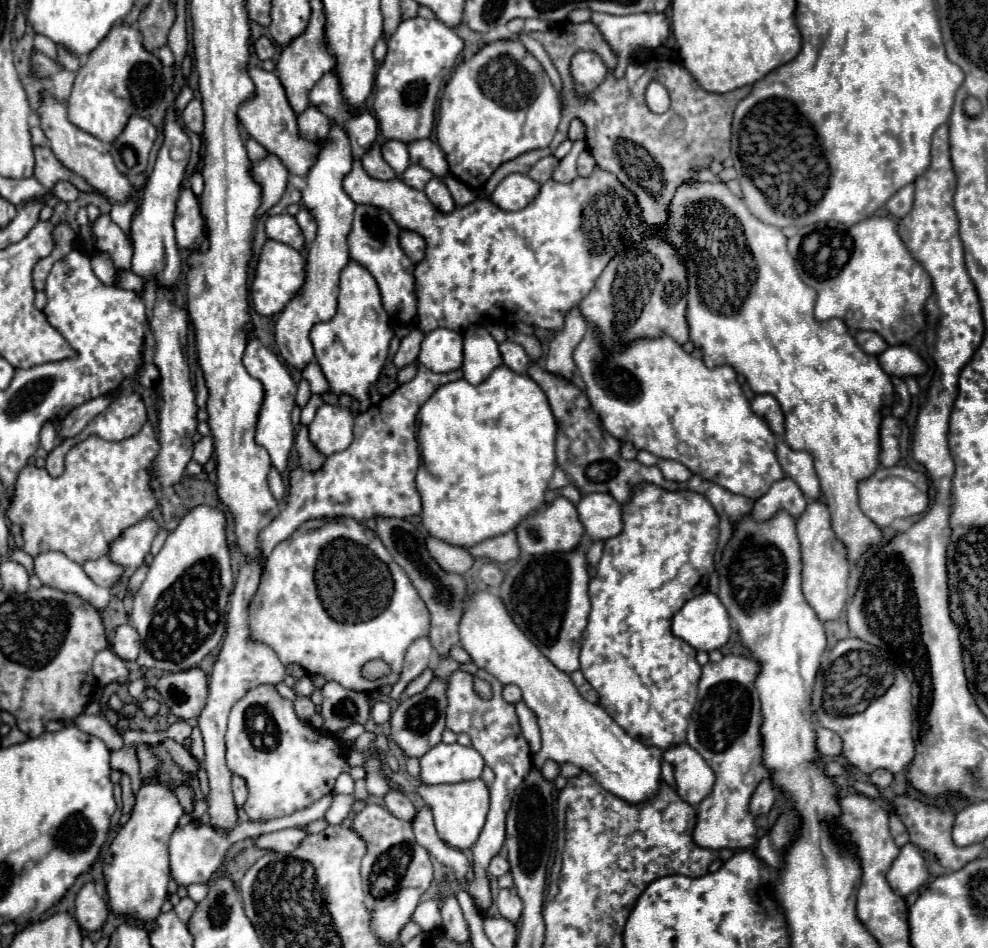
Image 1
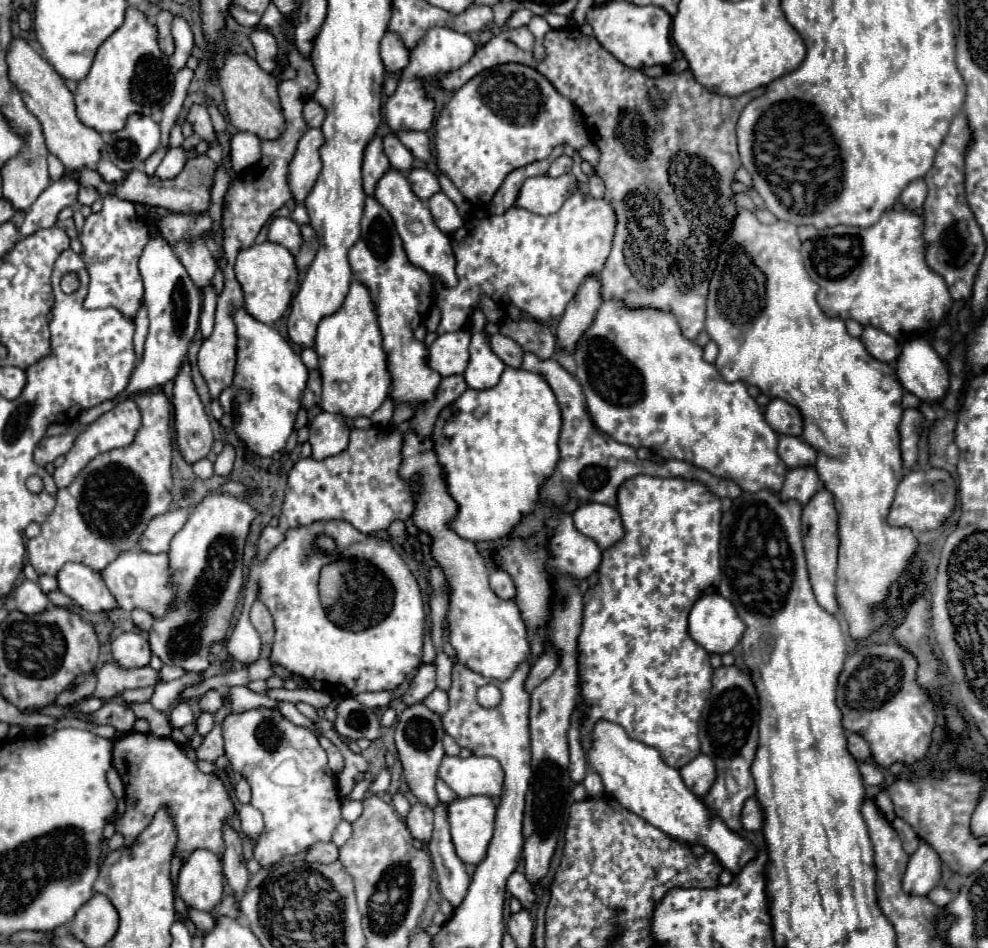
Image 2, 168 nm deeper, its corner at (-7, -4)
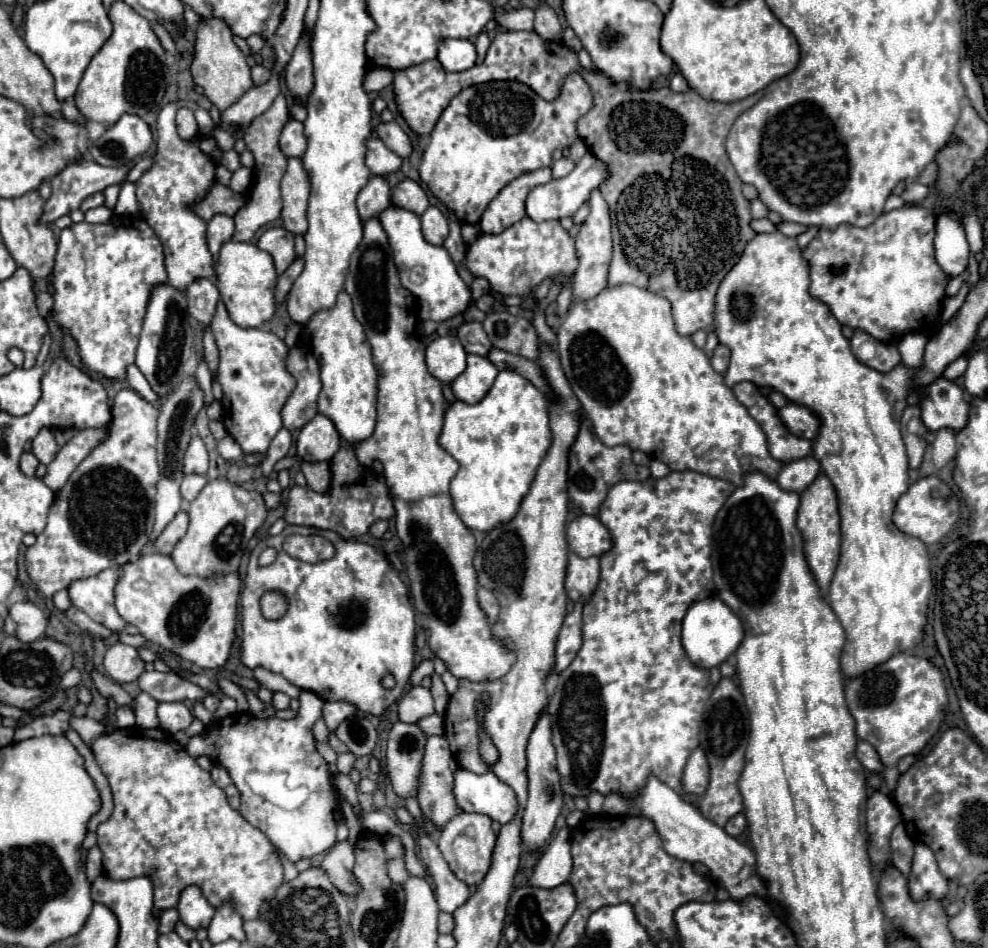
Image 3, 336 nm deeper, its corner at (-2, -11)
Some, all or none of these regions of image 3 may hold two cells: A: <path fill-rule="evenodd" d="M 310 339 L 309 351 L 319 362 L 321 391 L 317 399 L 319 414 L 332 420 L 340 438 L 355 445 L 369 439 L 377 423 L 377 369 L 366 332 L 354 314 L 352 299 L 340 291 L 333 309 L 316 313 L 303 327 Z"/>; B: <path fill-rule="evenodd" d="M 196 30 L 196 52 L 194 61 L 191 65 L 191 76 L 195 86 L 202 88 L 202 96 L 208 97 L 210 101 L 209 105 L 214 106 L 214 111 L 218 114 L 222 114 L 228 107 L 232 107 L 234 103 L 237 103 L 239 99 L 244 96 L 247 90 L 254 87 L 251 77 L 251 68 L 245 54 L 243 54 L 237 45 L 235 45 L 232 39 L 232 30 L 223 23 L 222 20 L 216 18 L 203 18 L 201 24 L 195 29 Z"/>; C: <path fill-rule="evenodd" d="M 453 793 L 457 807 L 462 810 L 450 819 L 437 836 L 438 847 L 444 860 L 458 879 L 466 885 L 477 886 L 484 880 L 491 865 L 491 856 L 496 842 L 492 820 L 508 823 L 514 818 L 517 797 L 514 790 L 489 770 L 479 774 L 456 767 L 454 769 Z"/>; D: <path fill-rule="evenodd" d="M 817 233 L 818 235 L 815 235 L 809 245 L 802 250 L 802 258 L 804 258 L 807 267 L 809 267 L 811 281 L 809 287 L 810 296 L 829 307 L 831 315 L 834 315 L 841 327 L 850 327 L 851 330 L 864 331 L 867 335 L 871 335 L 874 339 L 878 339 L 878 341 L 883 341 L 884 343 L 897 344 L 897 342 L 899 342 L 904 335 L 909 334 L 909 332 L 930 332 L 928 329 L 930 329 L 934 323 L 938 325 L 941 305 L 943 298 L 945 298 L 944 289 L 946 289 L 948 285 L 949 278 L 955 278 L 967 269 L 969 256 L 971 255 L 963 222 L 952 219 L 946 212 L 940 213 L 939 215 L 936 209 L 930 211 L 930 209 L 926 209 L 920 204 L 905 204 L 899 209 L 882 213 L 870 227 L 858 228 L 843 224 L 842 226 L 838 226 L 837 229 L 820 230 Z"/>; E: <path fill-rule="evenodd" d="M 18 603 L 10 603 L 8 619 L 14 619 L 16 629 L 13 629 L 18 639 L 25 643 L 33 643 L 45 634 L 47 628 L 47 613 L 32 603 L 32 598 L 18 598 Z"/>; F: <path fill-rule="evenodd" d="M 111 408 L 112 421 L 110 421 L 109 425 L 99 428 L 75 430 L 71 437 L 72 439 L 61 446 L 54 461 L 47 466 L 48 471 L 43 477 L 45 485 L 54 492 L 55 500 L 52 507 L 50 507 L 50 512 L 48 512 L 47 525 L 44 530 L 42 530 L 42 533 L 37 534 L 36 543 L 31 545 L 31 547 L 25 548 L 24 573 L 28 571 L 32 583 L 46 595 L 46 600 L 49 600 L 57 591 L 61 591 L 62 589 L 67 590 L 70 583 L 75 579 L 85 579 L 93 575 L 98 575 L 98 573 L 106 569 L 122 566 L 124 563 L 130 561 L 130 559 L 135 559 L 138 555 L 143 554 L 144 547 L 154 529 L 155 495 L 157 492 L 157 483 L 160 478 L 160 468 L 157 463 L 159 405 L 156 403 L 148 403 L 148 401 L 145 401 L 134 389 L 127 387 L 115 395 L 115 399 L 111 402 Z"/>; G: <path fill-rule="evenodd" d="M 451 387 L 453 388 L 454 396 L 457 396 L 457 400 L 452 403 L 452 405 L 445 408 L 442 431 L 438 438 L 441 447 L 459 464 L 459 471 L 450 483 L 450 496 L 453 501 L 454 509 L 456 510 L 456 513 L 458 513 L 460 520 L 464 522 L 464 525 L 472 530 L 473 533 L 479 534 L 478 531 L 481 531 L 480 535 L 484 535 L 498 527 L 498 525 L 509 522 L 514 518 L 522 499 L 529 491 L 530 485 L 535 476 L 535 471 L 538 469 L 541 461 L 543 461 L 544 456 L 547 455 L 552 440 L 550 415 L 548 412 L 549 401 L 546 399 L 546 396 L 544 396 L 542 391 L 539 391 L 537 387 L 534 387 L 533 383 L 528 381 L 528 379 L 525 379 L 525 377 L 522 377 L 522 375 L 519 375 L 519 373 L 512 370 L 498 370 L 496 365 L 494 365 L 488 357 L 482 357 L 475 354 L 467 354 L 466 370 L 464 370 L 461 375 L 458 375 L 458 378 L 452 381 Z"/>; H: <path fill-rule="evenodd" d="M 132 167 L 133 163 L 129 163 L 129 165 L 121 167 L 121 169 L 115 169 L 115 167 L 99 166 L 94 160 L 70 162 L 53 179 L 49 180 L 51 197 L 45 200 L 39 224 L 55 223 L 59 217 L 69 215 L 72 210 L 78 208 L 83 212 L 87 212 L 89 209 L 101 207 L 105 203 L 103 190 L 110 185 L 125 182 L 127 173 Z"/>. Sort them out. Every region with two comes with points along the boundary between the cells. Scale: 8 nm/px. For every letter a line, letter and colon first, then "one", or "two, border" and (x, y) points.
A: one
B: one
C: two, border (462, 812), (482, 812), (492, 819)
D: two, border (938, 214), (934, 225), (934, 257), (937, 264), (949, 277)
E: one
F: two, border (109, 425), (108, 436), (73, 471), (65, 484), (55, 494)
G: two, border (499, 370), (482, 398), (473, 403), (457, 400)
H: two, border (102, 192), (93, 192), (79, 207)

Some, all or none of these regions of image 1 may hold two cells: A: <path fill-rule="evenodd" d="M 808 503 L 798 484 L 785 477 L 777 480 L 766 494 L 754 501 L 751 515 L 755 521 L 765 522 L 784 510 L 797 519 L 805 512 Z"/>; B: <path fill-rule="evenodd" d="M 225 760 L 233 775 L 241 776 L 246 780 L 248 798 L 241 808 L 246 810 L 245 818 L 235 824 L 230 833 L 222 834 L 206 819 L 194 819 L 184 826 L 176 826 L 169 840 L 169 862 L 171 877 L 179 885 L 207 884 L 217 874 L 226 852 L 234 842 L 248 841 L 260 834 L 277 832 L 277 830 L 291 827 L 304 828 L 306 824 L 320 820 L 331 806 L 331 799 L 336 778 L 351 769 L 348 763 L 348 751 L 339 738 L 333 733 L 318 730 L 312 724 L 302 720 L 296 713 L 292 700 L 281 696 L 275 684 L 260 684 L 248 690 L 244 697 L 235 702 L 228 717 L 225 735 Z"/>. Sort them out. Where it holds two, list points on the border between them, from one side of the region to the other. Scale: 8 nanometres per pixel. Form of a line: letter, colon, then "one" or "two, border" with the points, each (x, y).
A: one
B: two, border (331, 795), (323, 795), (311, 804), (280, 817), (273, 817), (264, 821), (246, 819)

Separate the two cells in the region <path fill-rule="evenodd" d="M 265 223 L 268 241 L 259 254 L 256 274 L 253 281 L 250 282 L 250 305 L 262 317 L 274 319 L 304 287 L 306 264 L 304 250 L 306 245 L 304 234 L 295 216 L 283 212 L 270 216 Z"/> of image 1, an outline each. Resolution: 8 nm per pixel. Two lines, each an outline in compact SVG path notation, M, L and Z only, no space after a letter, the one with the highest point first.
M285 212L270 216L266 220L265 231L268 239L277 240L287 246L304 252L305 237L295 216Z
M268 239L257 261L255 276L250 282L250 305L262 317L276 318L286 304L305 284L306 254L277 240Z

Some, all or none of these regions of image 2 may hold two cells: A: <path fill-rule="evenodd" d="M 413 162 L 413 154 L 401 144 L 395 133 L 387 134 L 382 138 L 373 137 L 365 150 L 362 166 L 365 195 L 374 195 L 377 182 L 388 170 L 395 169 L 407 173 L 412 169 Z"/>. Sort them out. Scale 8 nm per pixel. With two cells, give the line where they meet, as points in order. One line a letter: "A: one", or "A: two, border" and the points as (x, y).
A: two, border (382, 138), (382, 151), (391, 168)

